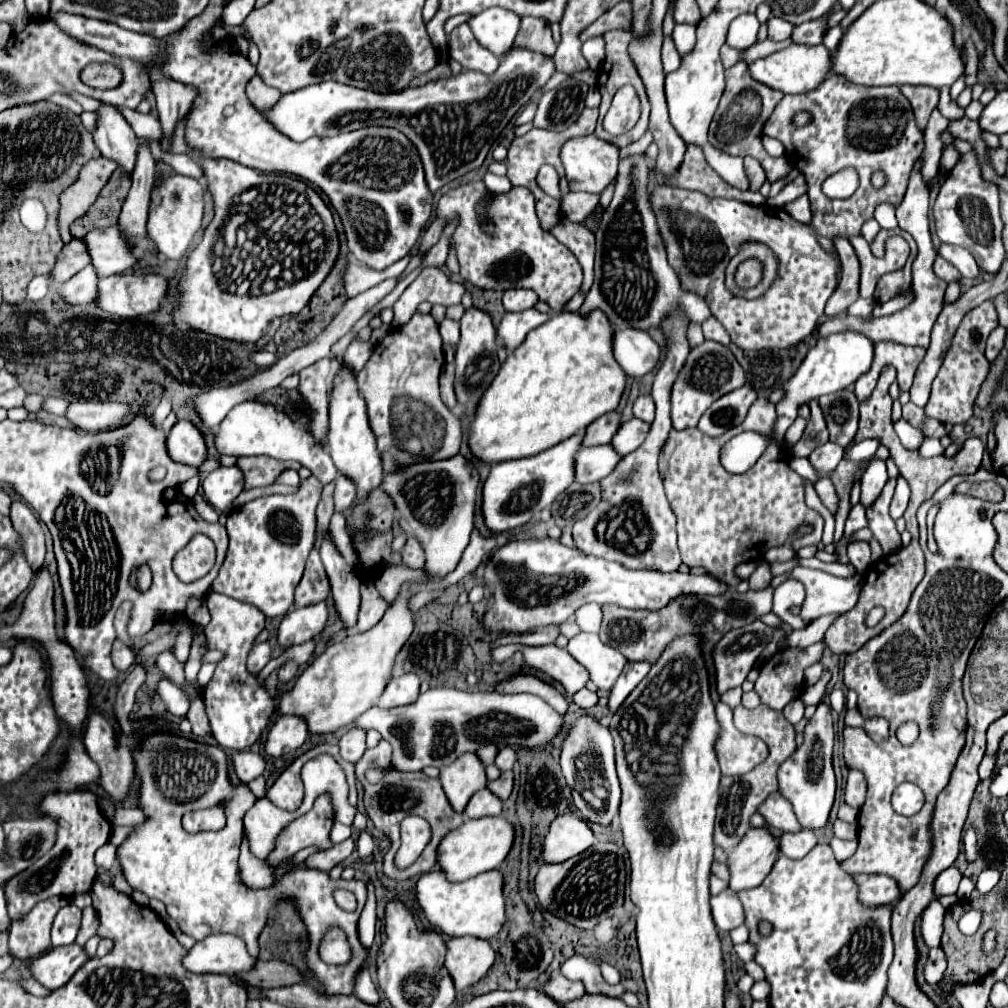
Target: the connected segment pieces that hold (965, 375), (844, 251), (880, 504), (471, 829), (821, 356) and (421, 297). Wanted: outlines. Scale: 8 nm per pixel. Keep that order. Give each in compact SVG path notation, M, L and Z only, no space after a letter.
M983 302L977 308L969 310L965 318L961 320L957 334L953 338L953 344L943 360L943 366L933 382L929 404L925 406L925 416L935 418L943 424L965 424L973 416L973 404L981 390L981 384L985 382L989 374L991 362L985 358L985 342L991 330L999 326L997 312L993 302Z
M837 236L835 248L839 252L843 278L841 278L839 288L833 292L833 296L829 298L829 302L825 306L825 314L829 318L847 312L851 302L855 302L859 298L859 290L857 290L857 284L859 284L859 260L855 258L855 250L849 244L849 240L843 240L841 236Z
M889 478L883 488L883 494L875 500L871 510L867 510L869 530L879 540L885 554L893 554L893 552L901 550L901 536L895 528L893 518L889 516L889 504L893 498L893 490L895 490L895 480Z
M467 818L459 828L443 836L437 846L437 864L449 882L463 882L471 876L495 870L513 846L513 826L505 818Z
M847 332L847 334L831 334L827 338L819 338L817 344L807 352L797 372L781 386L785 396L777 402L775 440L785 442L785 432L797 418L801 404L807 404L823 394L831 394L835 390L843 390L851 386L859 376L863 376L871 368L871 362L873 362L873 342L863 334Z
M425 268L417 276L417 280L413 280L407 286L407 290L401 294L401 298L395 302L393 326L405 324L411 318L411 314L417 310L417 306L425 300L433 304L451 306L461 302L463 292L465 286L461 282L453 282L441 268Z

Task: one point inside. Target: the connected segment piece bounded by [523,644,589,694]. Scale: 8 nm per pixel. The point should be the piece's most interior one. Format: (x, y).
(554, 661)

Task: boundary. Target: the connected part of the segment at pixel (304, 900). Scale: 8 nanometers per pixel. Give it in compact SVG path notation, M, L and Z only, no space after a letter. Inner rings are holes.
M151 734L139 750L133 750L137 762L137 776L141 780L141 808L149 814L149 822L135 828L135 832L117 848L117 860L133 890L147 894L165 904L167 914L179 922L181 930L203 940L209 934L233 934L247 944L247 952L257 958L257 938L267 922L267 914L279 900L293 902L299 912L309 938L309 950L303 962L315 980L323 986L325 996L353 994L353 982L361 966L367 964L369 950L359 942L357 918L367 900L367 886L361 880L331 880L329 874L307 868L289 868L269 888L247 888L239 878L239 844L243 838L243 814L257 800L249 788L233 788L227 774L227 754L219 746L199 744L185 736ZM223 804L227 826L219 832L189 834L181 826L185 812L203 810ZM337 888L347 888L357 898L357 910L345 912L333 900ZM329 926L339 926L347 932L353 946L353 960L343 966L329 966L317 956L317 942Z

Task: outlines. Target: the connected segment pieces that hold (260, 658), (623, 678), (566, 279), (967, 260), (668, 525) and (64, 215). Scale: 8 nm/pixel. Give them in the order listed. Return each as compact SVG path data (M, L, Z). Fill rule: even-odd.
M267 642L255 646L255 648L251 650L249 658L247 658L247 670L249 670L251 674L253 674L253 672L259 674L259 672L263 670L263 666L269 662L269 658L271 658L271 648L269 648Z
M643 660L643 662L627 662L627 666L623 668L623 672L621 672L617 684L613 686L611 696L609 696L611 712L615 712L623 704L623 700L631 694L631 690L647 676L649 668L651 668L651 662L647 662L647 660Z
M483 181L471 182L463 186L449 190L437 206L437 216L447 218L449 222L459 214L461 216L461 224L457 226L451 244L457 248L457 256L459 256L459 266L461 266L461 276L479 286L479 288L487 288L487 290L509 290L509 288L531 288L539 300L547 302L551 306L551 310L559 312L563 308L565 302L569 302L581 282L583 282L583 272L579 270L579 262L573 258L571 250L567 250L567 246L563 246L561 242L557 242L557 238L553 238L553 234L543 232L539 218L535 214L535 198L527 188L511 188L505 194L499 194L491 204L489 204L489 218L495 222L495 234L489 236L481 230L479 224L479 216L475 212L475 204L487 194L487 188Z
M941 244L939 254L941 254L945 260L949 260L949 262L961 272L963 278L977 278L977 276L981 274L981 268L977 266L975 258L973 258L967 250L963 250L963 248L959 248L959 246Z
M675 310L675 314L669 314L661 328L667 336L667 352L665 360L661 362L661 368L657 370L651 396L657 406L655 420L651 424L651 430L645 438L645 442L631 454L627 454L615 470L601 480L603 486L603 498L601 504L595 508L593 514L587 518L575 522L573 526L573 540L577 548L591 556L601 556L605 560L619 562L627 568L647 568L657 572L675 572L679 570L681 556L677 548L677 530L675 530L675 514L671 512L671 506L663 492L663 482L657 472L657 456L669 436L671 430L671 416L669 416L669 388L675 380L675 372L683 368L683 362L689 354L689 342L687 342L687 318ZM627 502L627 512L617 512L619 506ZM611 514L615 514L611 518ZM607 518L605 528L601 528L601 520Z
M107 158L89 160L79 170L77 180L59 194L57 226L59 226L59 234L61 234L63 242L71 240L69 224L89 210L89 206L92 206L95 198L99 196L99 186L103 186L103 182L107 182L107 178L113 174L115 168L117 168L117 164Z

